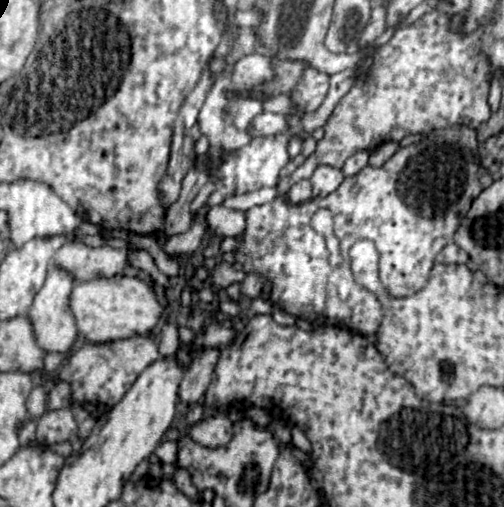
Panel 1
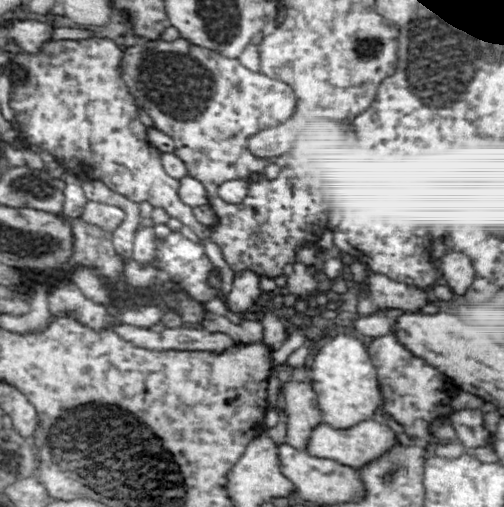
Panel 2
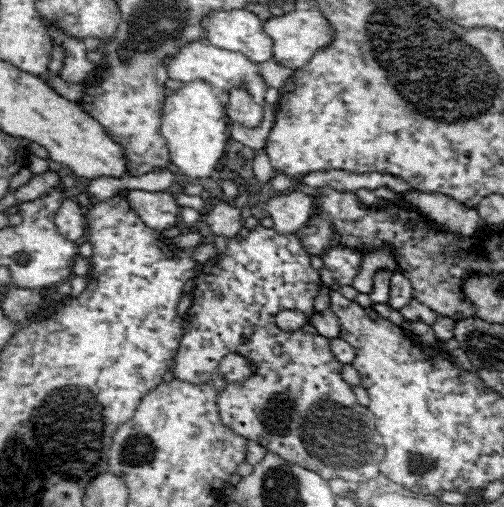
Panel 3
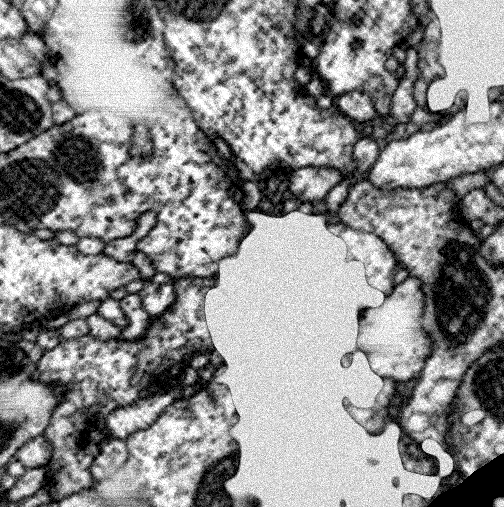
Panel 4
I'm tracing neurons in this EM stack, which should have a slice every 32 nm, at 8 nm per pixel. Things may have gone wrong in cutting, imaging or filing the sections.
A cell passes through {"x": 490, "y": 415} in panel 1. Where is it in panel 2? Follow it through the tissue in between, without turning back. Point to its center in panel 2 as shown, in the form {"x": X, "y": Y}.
{"x": 396, "y": 0}

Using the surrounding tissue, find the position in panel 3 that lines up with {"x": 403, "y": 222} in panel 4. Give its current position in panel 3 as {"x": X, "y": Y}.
{"x": 134, "y": 115}

